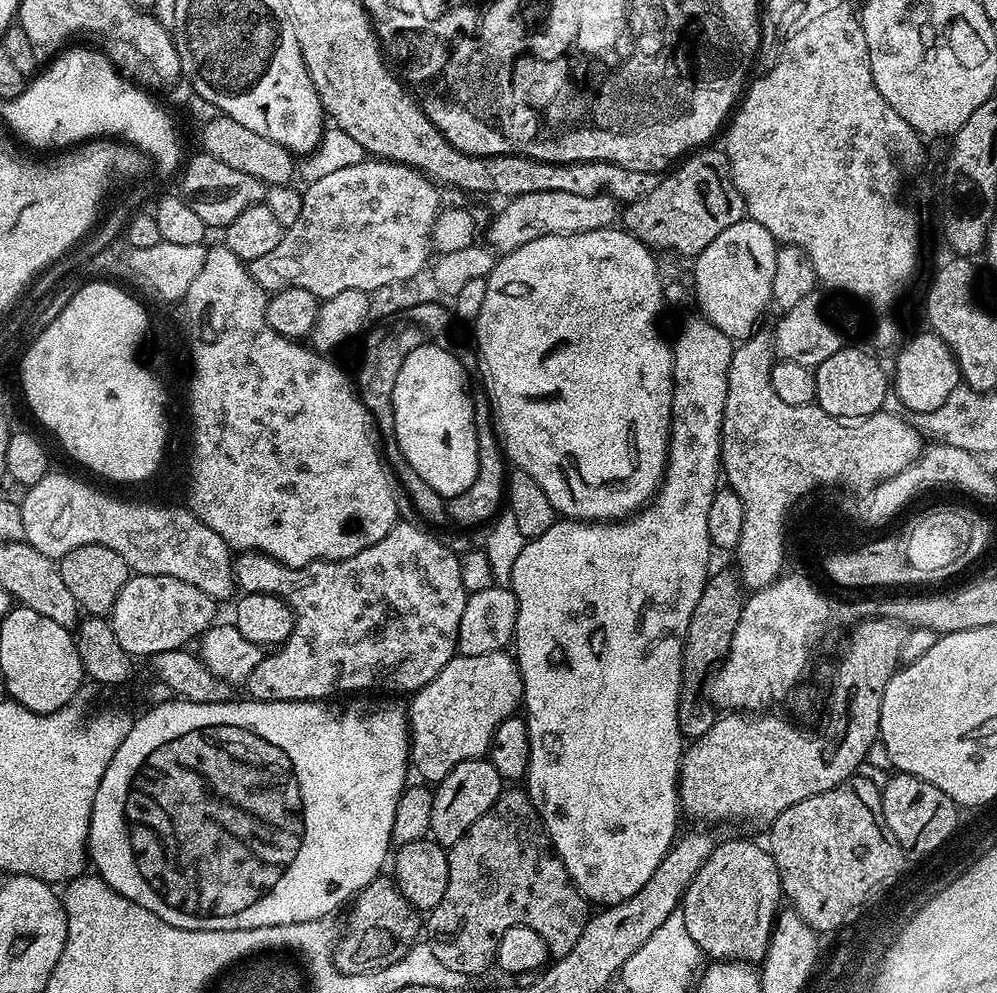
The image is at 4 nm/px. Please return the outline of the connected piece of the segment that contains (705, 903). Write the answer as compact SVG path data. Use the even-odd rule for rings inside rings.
M728 840L725 844L724 841L717 843L702 870L698 870L698 874L690 882L682 901L684 921L686 930L690 930L690 938L694 938L694 942L705 957L712 956L708 958L716 962L763 961L765 954L768 953L772 929L776 927L776 917L781 908L782 893L778 866L767 847L759 848L752 840Z

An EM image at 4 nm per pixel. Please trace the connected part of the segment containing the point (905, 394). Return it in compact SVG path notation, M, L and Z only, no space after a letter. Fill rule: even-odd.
M923 330L917 336L912 336L904 345L899 345L900 353L896 356L896 376L894 372L894 387L911 412L938 410L953 393L954 388L962 382L960 367L946 342L937 332Z

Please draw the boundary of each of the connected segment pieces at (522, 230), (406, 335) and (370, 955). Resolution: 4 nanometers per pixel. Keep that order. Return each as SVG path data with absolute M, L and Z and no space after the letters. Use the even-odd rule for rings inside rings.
M554 190L522 194L509 199L505 204L508 205L488 224L487 243L500 254L513 252L518 246L526 246L526 242L534 242L534 238L569 236L599 228L611 228L618 220L618 202L609 196L582 198L582 194L566 194L562 190Z
M404 318L381 323L374 328L376 329L372 333L369 331L363 337L363 340L365 339L364 361L361 362L356 376L354 372L354 384L358 389L361 402L368 410L369 417L373 421L388 420L388 416L394 416L392 395L394 394L394 382L398 378L398 366L402 366L402 362L406 358L406 354L410 354L410 350L425 343L426 336L419 325Z
M377 878L357 892L351 901L348 912L348 925L343 925L342 935L336 942L336 951L332 953L332 963L336 969L347 976L365 975L373 967L375 956L384 956L388 948L395 944L411 945L416 935L421 935L422 920L417 909L400 892L395 879ZM352 908L352 909L351 909ZM369 967L369 968L368 968Z

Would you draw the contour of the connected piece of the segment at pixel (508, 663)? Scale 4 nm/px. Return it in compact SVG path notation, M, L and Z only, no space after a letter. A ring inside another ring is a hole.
M507 651L487 652L473 656L452 657L452 661L435 676L430 683L422 686L411 697L412 705L407 705L408 735L410 737L410 764L421 781L439 782L467 760L479 760L487 757L488 747L492 744L494 730L506 718L517 715L524 699L524 687L520 677L520 668Z

